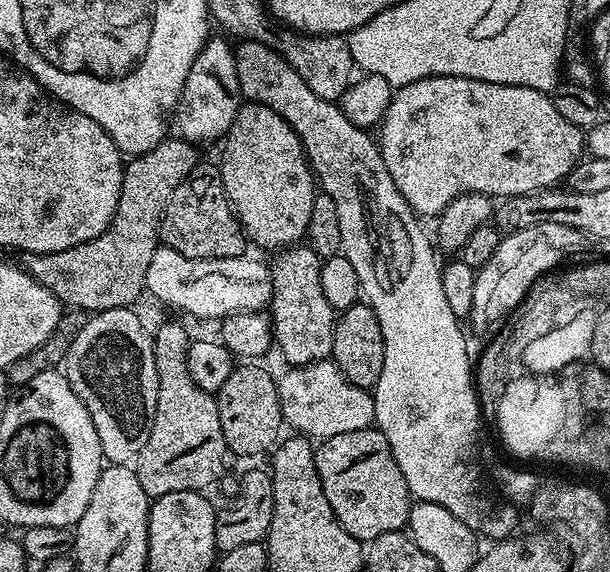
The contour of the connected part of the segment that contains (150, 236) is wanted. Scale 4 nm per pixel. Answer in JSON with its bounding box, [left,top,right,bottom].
[21,138,201,314]

